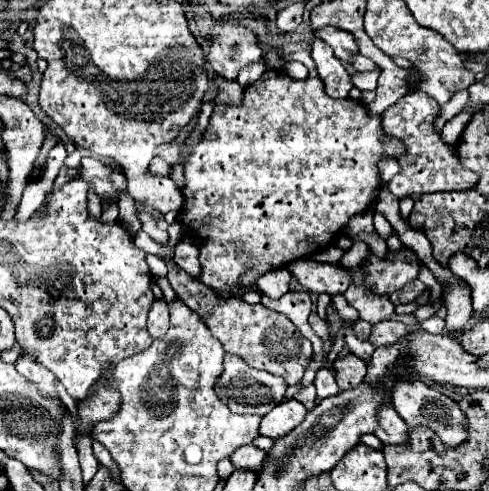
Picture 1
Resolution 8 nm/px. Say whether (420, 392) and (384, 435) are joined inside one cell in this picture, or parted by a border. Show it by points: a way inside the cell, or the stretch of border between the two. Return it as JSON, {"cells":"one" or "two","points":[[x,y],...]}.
{"cells":"two","points":[[390,404],[392,404],[392,407],[394,407],[396,413],[400,415],[400,417],[409,425],[409,427]]}

